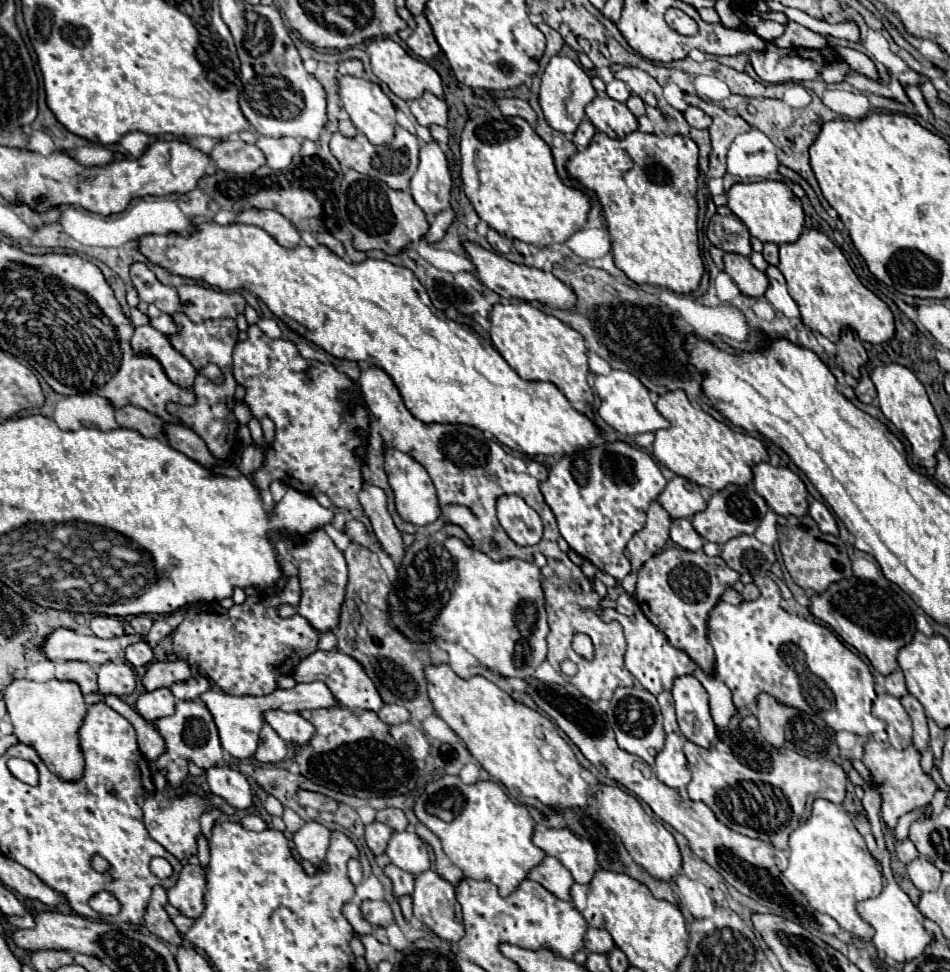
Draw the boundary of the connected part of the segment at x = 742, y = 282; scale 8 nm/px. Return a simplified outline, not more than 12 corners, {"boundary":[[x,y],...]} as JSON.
{"boundary":[[725,253],[725,273],[743,295],[761,297],[767,275],[747,257]]}

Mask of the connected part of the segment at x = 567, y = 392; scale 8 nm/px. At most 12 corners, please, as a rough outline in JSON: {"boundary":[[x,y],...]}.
{"boundary":[[493,305],[491,343],[529,381],[591,403],[581,333],[533,305]]}

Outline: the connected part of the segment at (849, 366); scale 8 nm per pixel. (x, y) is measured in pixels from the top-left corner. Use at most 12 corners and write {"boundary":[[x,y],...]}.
{"boundary":[[847,329],[837,343],[837,357],[845,373],[855,379],[867,363],[867,351]]}

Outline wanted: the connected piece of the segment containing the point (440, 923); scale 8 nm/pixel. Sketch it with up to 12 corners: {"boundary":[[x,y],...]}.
{"boundary":[[415,877],[413,915],[437,937],[465,935],[451,883]]}

